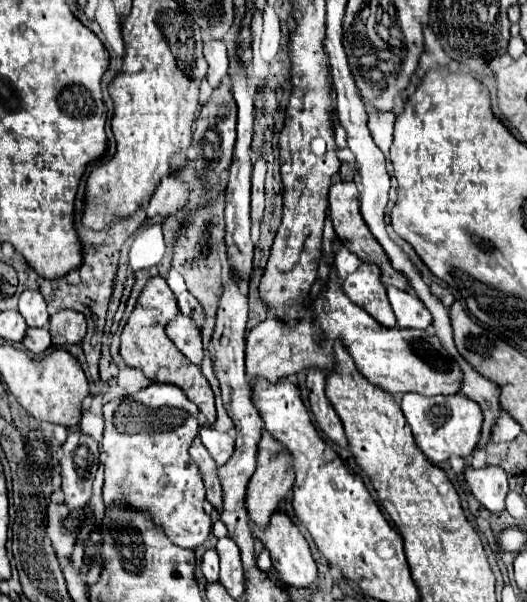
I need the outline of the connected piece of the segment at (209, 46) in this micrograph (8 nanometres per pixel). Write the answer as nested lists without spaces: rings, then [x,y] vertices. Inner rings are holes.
[[[207,41],[203,55],[209,63],[207,69],[207,81],[209,85],[215,89],[221,85],[223,77],[227,75],[227,67],[229,67],[229,59],[227,59],[227,45],[223,41]]]

